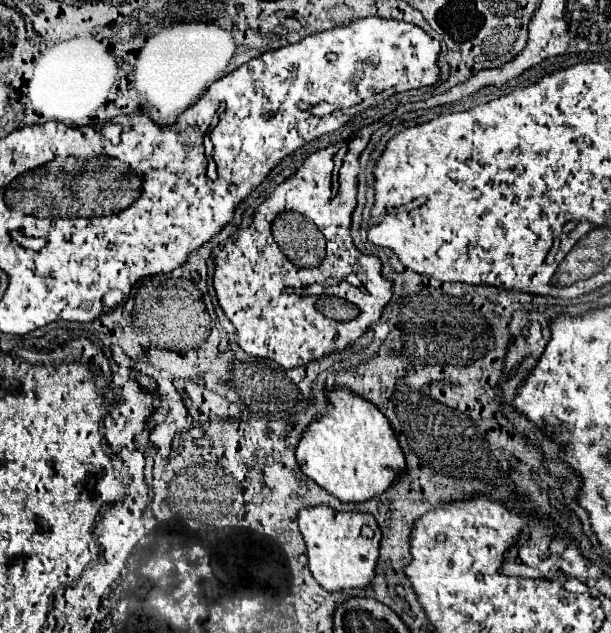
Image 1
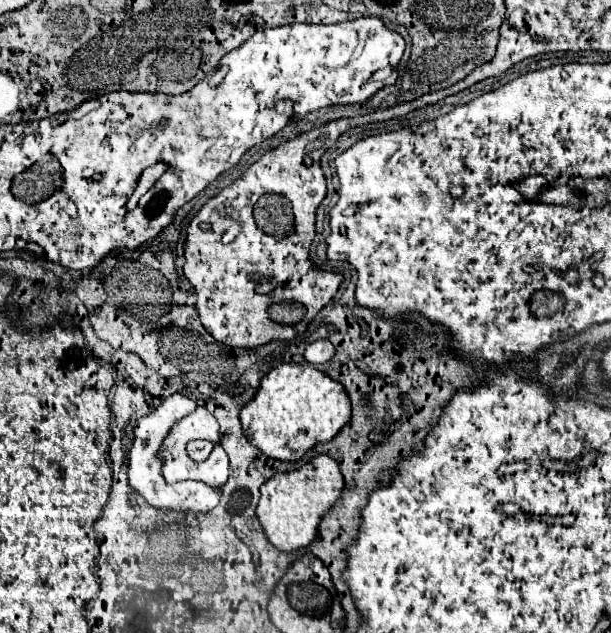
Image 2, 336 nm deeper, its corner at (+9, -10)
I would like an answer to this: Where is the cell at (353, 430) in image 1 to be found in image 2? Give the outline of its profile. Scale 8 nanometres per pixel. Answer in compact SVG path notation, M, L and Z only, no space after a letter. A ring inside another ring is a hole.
M295 362L271 368L261 378L255 398L239 412L243 434L265 456L275 460L299 460L309 450L309 442L331 440L349 418L351 404L343 386L321 370Z

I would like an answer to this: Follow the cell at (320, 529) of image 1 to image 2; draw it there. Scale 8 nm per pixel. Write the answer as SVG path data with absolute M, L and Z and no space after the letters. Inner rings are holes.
M327 454L315 456L299 470L273 474L273 478L261 486L261 500L255 512L267 540L283 552L293 552L313 542L319 520L335 504L335 500L339 500L343 484L339 464Z

